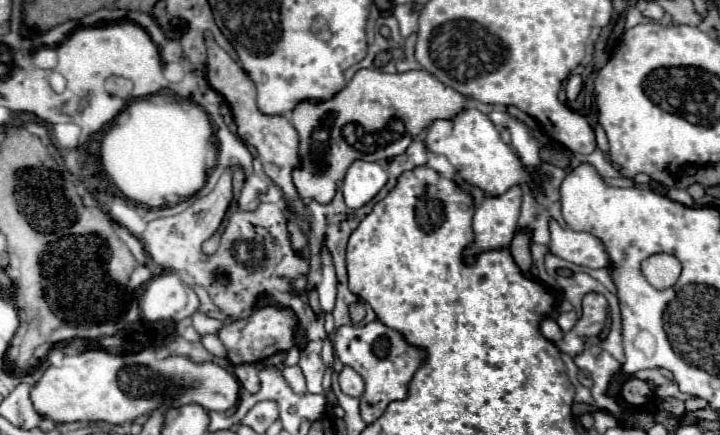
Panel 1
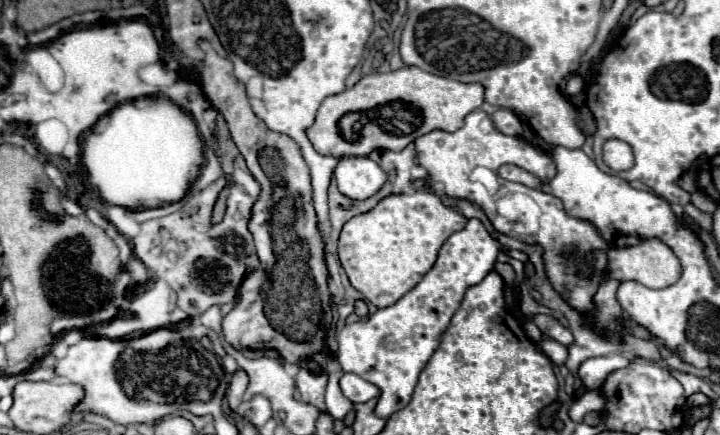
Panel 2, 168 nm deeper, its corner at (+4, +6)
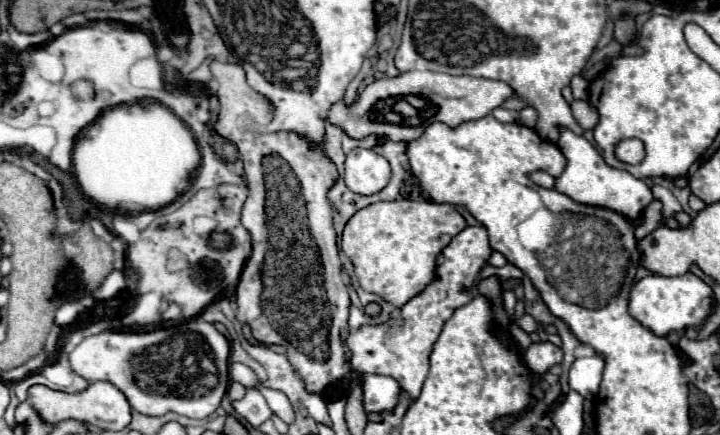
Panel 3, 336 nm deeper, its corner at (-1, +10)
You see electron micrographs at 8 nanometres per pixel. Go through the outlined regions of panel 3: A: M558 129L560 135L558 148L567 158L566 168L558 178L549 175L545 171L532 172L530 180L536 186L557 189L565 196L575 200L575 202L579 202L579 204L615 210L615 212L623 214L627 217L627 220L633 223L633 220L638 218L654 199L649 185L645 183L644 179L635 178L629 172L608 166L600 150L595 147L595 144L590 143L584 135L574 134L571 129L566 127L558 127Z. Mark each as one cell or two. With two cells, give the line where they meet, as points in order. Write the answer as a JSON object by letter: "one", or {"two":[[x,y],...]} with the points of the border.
{"A":"one"}

